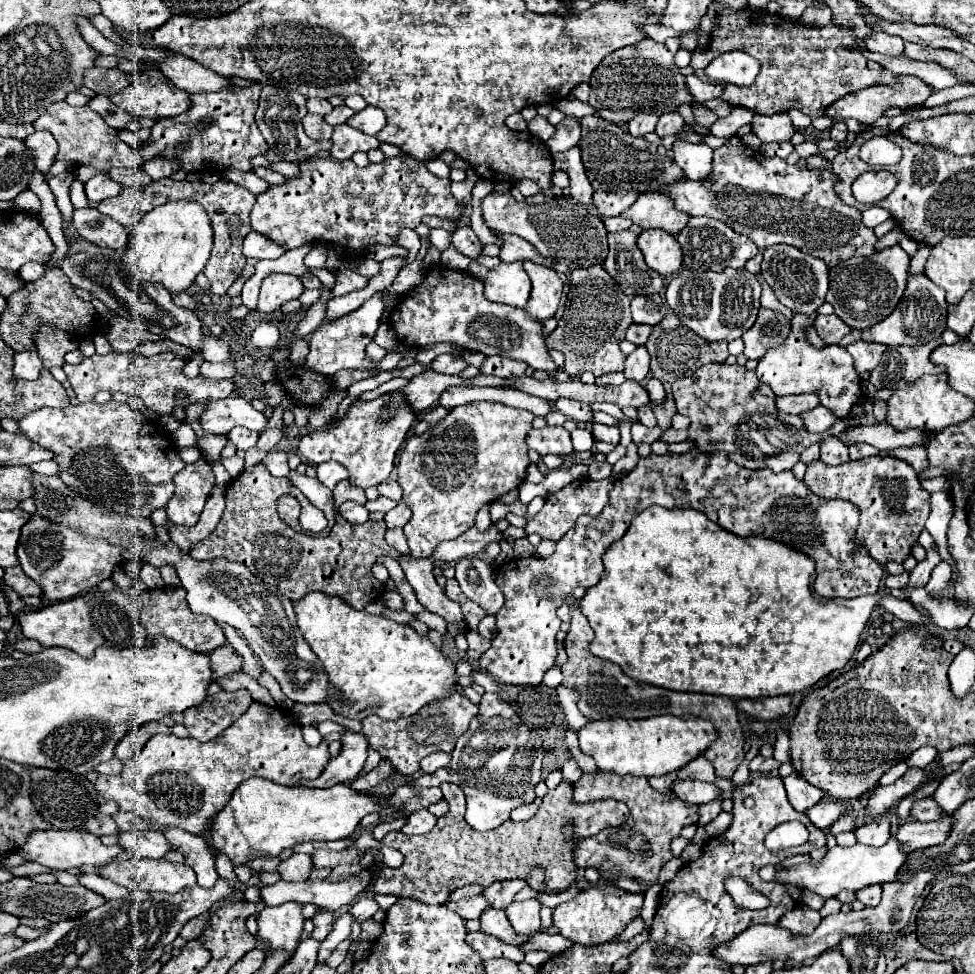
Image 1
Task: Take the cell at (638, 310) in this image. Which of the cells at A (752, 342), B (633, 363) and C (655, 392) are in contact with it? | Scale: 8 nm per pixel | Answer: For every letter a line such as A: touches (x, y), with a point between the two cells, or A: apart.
A: apart
B: apart
C: apart

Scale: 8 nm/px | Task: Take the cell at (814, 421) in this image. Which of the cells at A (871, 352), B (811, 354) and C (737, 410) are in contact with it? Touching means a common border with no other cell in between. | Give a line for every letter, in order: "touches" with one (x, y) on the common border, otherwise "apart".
A: apart
B: touches (829, 410)
C: touches (805, 427)

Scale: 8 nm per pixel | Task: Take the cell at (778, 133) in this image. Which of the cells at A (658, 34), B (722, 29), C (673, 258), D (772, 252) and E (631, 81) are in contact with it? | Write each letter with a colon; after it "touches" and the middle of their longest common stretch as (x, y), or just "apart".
A: apart
B: touches (770, 115)
C: apart
D: apart
E: apart

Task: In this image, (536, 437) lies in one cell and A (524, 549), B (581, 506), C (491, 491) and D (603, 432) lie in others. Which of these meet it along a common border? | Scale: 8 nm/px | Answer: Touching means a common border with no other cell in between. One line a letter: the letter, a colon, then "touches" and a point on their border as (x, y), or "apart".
A: apart
B: apart
C: touches (526, 438)
D: apart

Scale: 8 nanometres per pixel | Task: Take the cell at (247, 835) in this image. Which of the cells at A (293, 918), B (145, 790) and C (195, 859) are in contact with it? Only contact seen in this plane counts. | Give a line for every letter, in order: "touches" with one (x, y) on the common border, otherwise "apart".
A: apart
B: touches (240, 784)
C: touches (207, 843)

